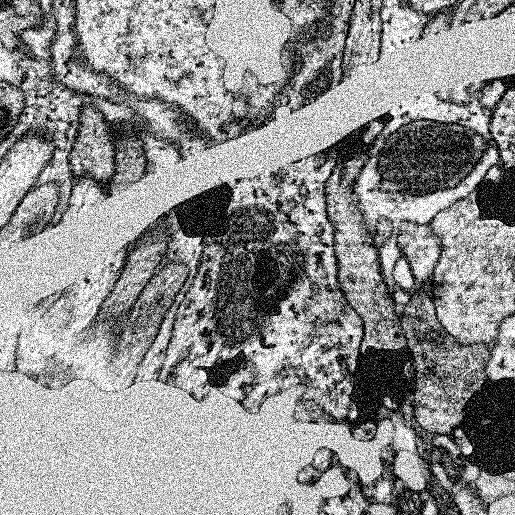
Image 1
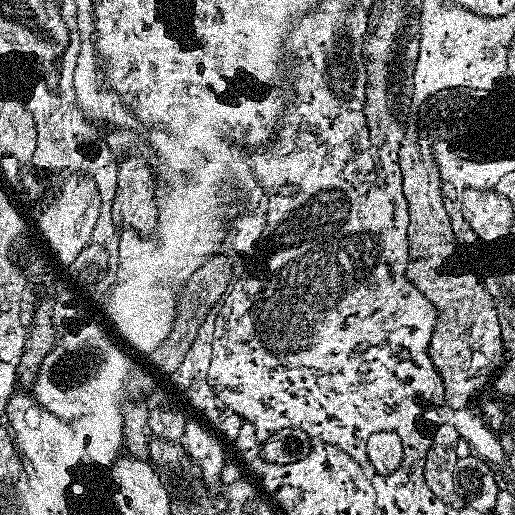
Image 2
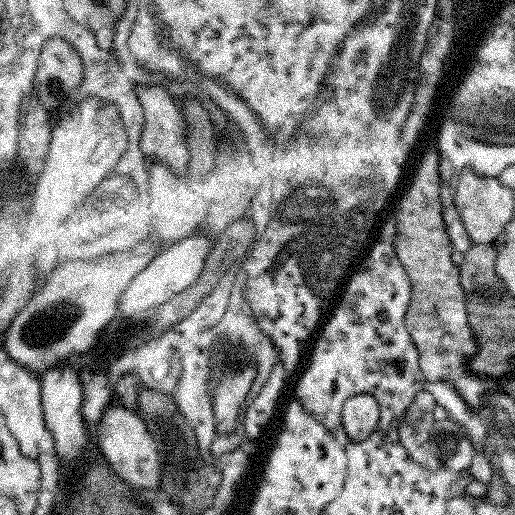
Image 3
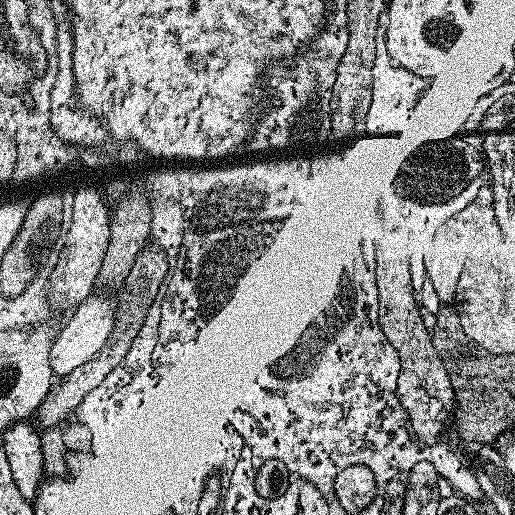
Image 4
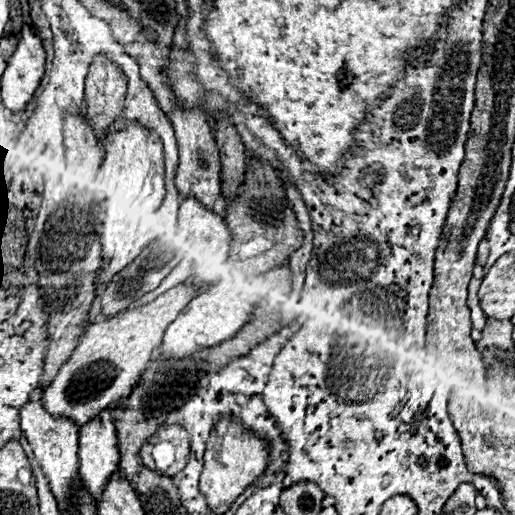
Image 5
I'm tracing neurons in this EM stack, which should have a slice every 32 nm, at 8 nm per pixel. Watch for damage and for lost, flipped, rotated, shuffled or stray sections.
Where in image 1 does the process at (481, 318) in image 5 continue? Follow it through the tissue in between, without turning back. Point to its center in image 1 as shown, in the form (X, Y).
(405, 277)

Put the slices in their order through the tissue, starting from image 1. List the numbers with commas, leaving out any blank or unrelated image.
1, 4, 2, 3, 5

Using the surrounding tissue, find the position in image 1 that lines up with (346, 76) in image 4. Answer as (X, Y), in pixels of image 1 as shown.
(358, 26)

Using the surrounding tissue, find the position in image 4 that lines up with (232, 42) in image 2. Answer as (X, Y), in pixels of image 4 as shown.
(206, 37)

